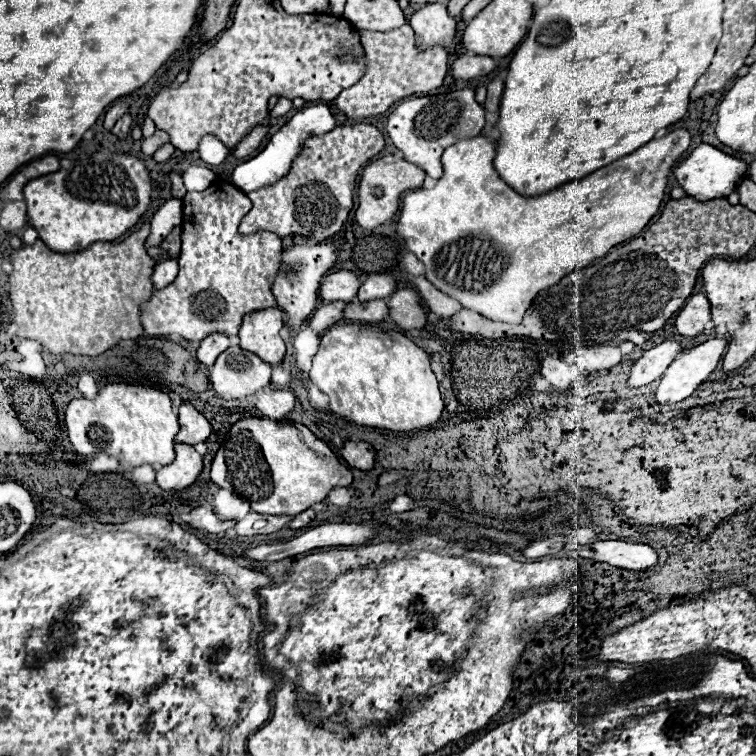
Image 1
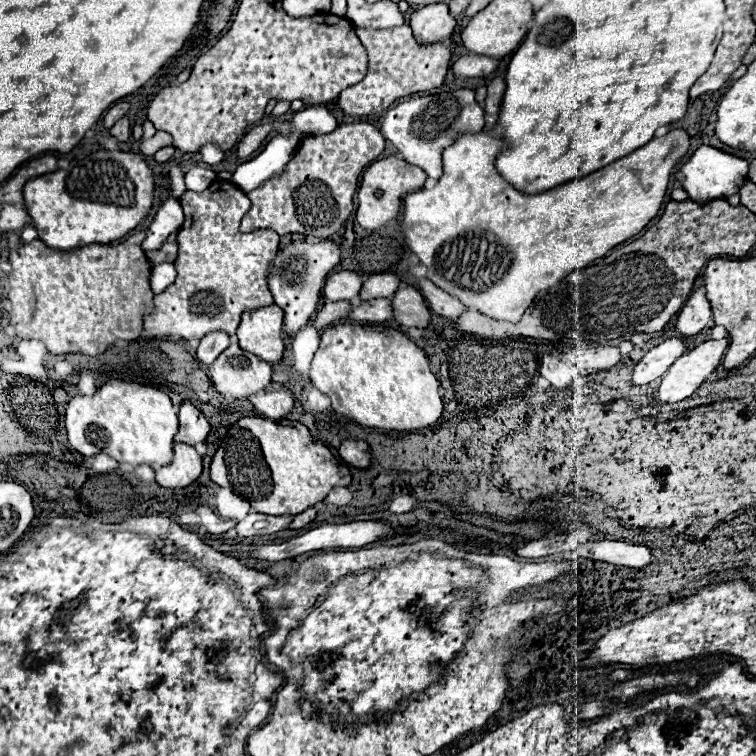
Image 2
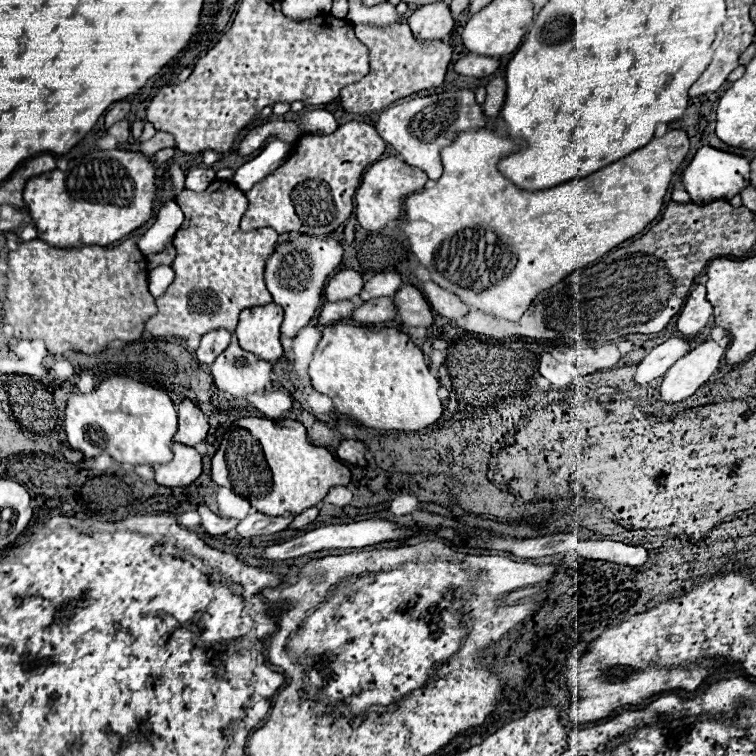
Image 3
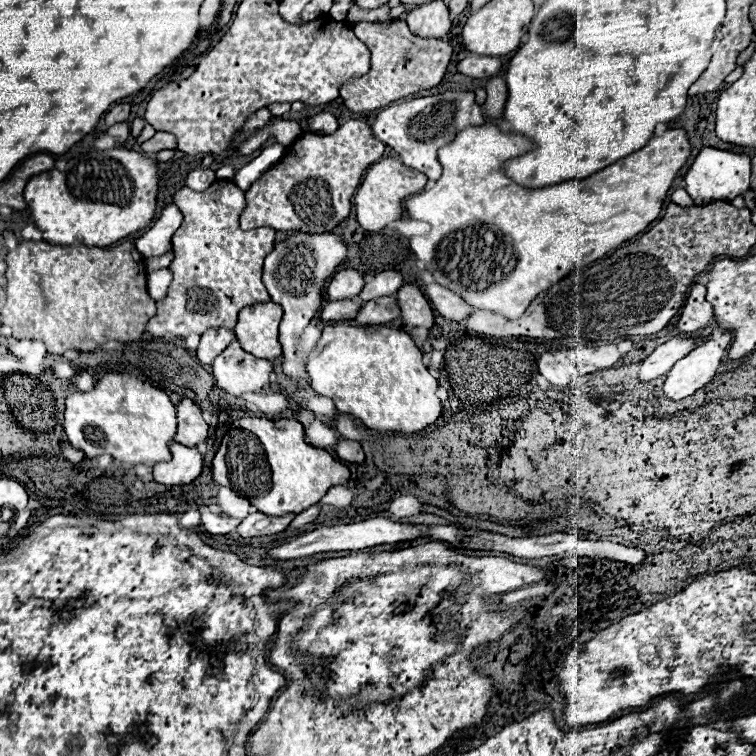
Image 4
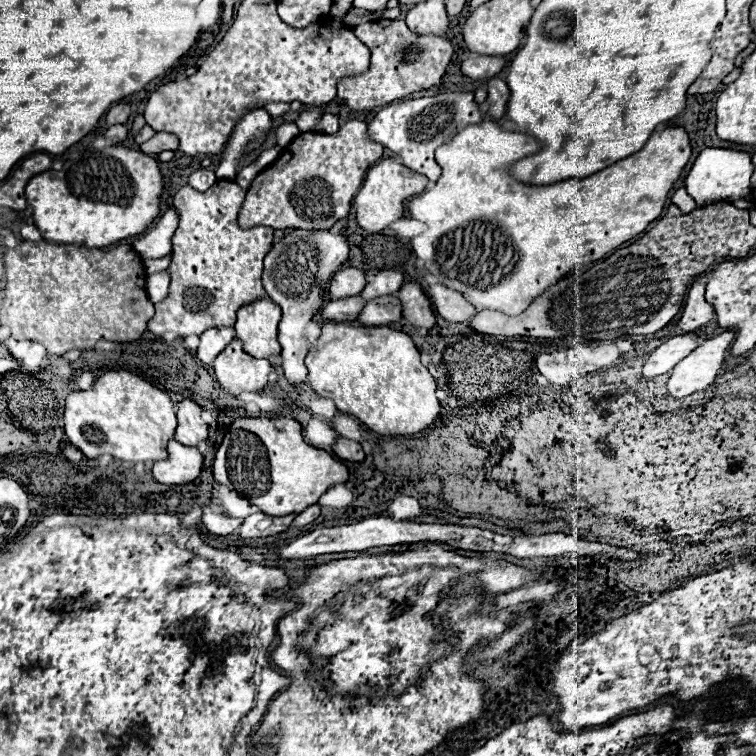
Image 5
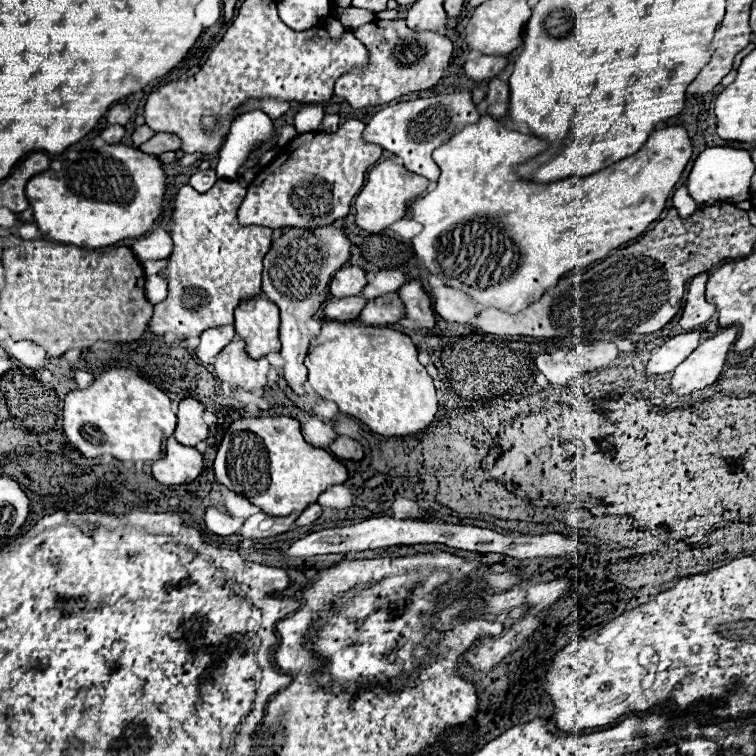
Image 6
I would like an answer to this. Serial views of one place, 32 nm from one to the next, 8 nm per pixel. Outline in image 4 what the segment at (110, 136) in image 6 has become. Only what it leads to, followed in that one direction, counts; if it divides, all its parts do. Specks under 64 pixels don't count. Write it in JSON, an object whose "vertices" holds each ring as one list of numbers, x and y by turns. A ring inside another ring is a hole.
{"vertices":[[120,122,120,124,114,124,114,126,110,126,106,134,108,134,108,136,112,136,112,138,116,138,116,142,118,142,118,144,126,142,126,138,128,138,128,134,130,134,128,122]]}

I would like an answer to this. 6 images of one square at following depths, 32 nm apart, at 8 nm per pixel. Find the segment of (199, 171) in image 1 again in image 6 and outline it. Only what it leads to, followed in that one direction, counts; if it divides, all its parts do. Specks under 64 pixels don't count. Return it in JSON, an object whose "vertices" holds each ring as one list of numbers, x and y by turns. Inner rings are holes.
{"vertices":[[200,170,200,172,196,172,196,174,190,176,190,186,194,190,198,190,198,192,206,192,206,190,212,188,212,184,216,180,218,178,216,178,216,172,214,170]]}

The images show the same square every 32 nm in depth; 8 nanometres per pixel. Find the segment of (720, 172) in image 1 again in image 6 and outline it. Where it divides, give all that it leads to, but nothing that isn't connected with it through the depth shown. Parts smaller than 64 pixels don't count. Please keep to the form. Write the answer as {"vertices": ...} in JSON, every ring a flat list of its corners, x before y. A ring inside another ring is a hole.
{"vertices":[[706,148,694,160,694,166,688,174,688,192,698,204,716,204,716,202,742,202,750,196,750,178,754,174,754,164,746,150,736,148]]}

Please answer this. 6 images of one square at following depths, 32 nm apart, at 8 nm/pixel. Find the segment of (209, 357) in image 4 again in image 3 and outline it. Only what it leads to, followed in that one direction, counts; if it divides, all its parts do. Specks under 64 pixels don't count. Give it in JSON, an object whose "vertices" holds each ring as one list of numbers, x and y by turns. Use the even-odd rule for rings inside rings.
{"vertices":[[212,330,208,334,202,336,202,342,196,350,196,358,202,364,212,364,216,356,220,356,224,352,224,348,228,348,230,344,230,334,226,330]]}

